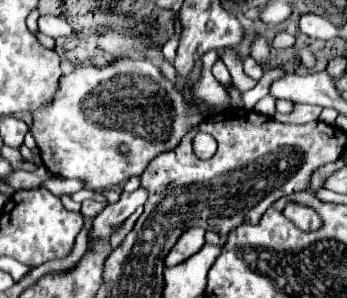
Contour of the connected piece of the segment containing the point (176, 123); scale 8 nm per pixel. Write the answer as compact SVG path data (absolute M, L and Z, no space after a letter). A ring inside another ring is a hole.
M114 59L110 67L80 67L60 79L60 89L50 107L36 111L32 133L40 149L40 157L46 169L56 177L78 179L90 191L112 189L130 177L138 177L148 167L152 157L166 149L176 149L184 133L204 121L208 113L202 113L196 105L190 105L182 91L170 83L160 69L148 59ZM120 143L130 145L130 155L124 157L118 151Z

